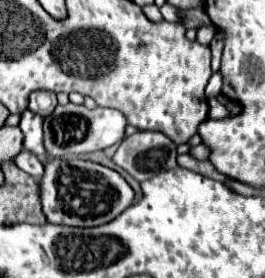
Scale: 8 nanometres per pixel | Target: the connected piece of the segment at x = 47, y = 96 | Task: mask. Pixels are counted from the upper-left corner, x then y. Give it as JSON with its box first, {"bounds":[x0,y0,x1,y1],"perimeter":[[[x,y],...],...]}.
{"bounds":[28,90,56,116],"perimeter":[[[36,90],[30,94],[30,104],[28,110],[32,110],[34,114],[40,116],[48,116],[54,108],[56,108],[56,94],[54,92],[46,92],[46,90]]]}

